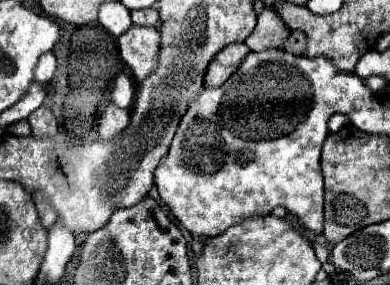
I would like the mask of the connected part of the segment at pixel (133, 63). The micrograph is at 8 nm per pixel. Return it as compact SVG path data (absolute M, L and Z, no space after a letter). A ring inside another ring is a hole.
M131 26L129 32L119 36L119 50L123 62L133 70L135 78L143 82L157 66L157 36L155 28Z

